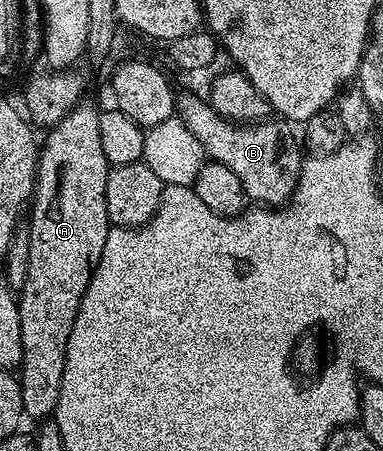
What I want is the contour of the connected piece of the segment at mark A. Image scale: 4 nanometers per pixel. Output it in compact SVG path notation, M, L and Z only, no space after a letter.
M77 103L58 124L45 133L46 144L44 140L38 153L38 174L34 182L32 207L28 212L28 278L24 281L24 290L16 296L20 310L20 342L24 346L18 385L23 413L29 419L31 416L34 422L53 417L56 410L56 402L60 398L60 382L64 382L68 334L72 334L72 322L76 322L90 274L102 256L104 242L112 227L108 218L108 206L104 202L104 186L108 182L111 165L106 163L104 150L100 147L99 109L86 103Z

